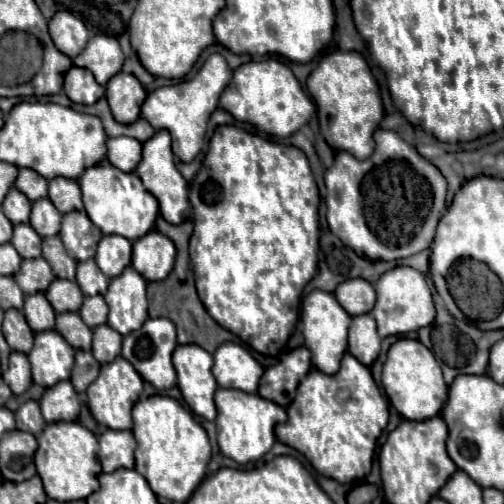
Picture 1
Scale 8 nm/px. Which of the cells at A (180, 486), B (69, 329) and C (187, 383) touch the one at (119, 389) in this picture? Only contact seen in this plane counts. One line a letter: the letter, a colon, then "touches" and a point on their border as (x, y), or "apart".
A: touches (131, 413)
B: apart
C: apart

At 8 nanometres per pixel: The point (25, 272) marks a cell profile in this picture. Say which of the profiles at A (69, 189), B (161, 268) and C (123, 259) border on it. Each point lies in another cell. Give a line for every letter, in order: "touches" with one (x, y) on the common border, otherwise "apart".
A: apart
B: apart
C: apart

